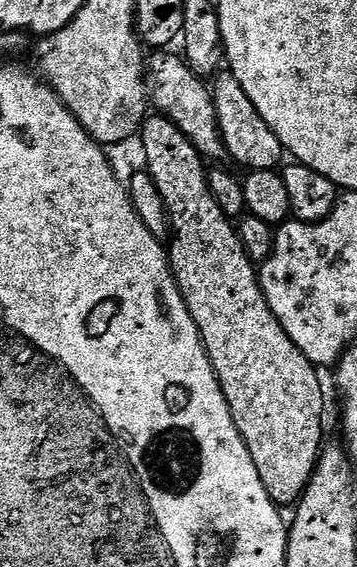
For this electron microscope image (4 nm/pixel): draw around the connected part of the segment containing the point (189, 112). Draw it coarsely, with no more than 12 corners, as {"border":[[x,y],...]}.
{"border":[[180,53],[147,58],[158,115],[202,159],[230,161],[213,91]]}

